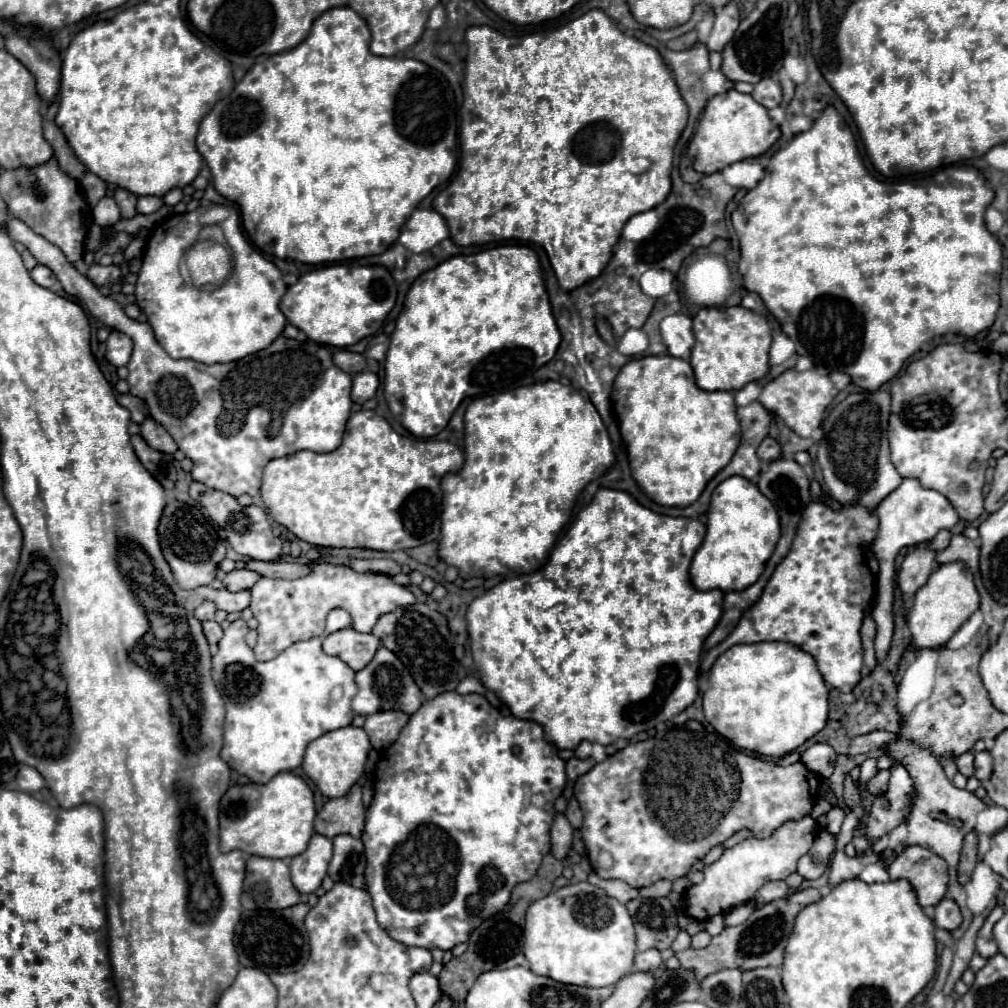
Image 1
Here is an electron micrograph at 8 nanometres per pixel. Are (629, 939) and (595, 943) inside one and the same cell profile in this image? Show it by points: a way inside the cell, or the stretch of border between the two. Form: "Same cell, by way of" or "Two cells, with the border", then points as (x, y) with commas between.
Same cell, by way of (613, 943)

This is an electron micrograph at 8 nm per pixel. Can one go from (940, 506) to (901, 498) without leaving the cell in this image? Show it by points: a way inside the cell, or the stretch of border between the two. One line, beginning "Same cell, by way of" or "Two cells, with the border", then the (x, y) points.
Same cell, by way of (922, 493)

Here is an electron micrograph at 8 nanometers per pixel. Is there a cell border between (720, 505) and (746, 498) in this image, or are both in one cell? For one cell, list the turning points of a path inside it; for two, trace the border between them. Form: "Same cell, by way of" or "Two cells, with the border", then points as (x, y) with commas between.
Same cell, by way of (721, 499)

